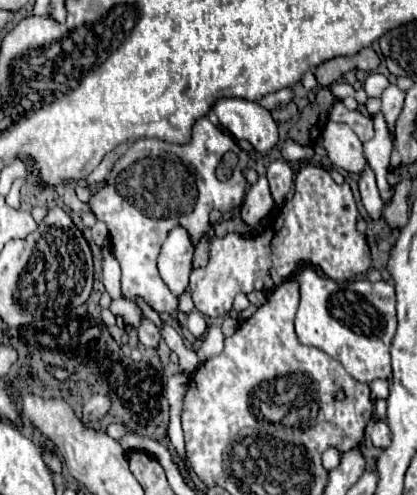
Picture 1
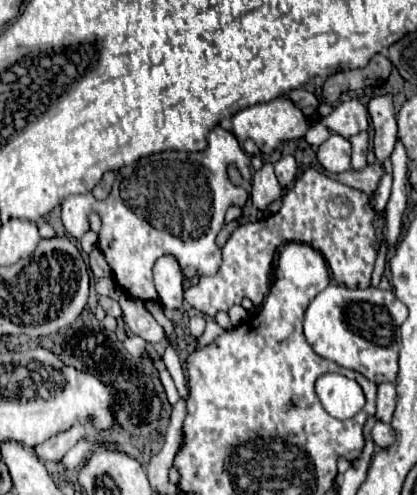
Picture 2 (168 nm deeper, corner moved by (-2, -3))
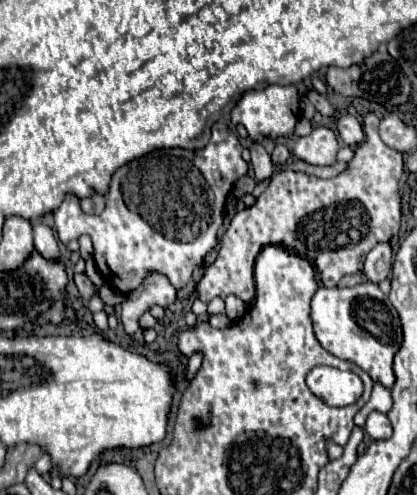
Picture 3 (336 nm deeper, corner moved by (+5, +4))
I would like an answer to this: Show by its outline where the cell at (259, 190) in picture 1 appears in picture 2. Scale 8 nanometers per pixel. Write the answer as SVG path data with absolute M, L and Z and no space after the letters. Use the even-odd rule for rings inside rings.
M265 162L261 170L257 170L253 174L253 190L251 190L251 200L255 208L265 210L273 200L281 198L283 188L279 186L275 172L273 172L273 164Z

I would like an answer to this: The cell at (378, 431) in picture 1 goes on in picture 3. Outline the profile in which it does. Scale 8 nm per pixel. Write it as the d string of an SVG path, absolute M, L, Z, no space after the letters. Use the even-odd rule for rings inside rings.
M372 411L368 415L368 421L366 421L366 433L372 437L372 439L388 439L392 435L392 425L388 421L386 415L378 413L378 411Z

